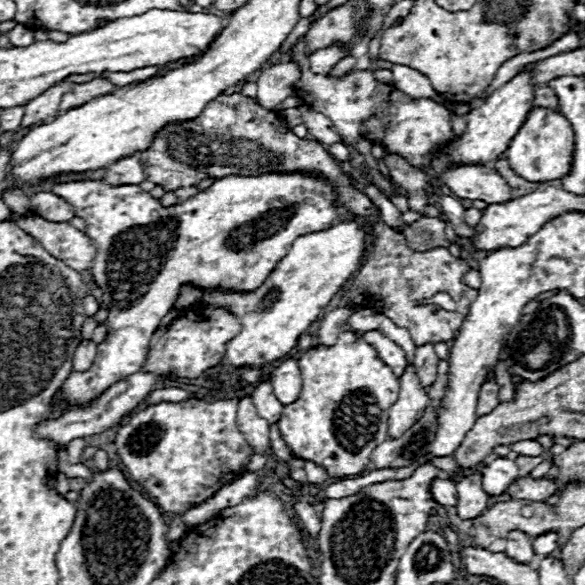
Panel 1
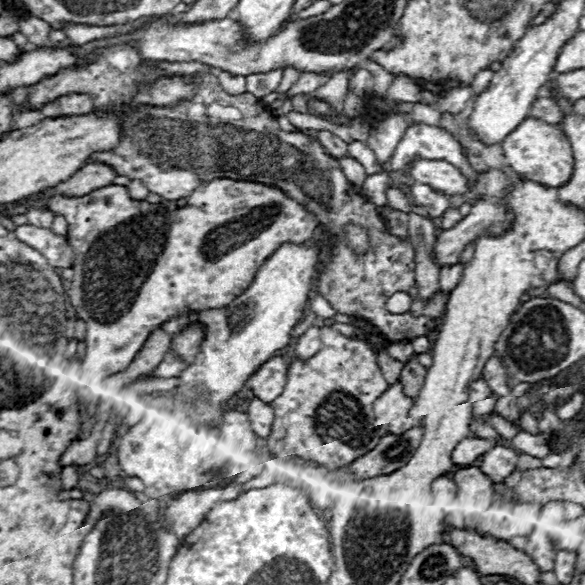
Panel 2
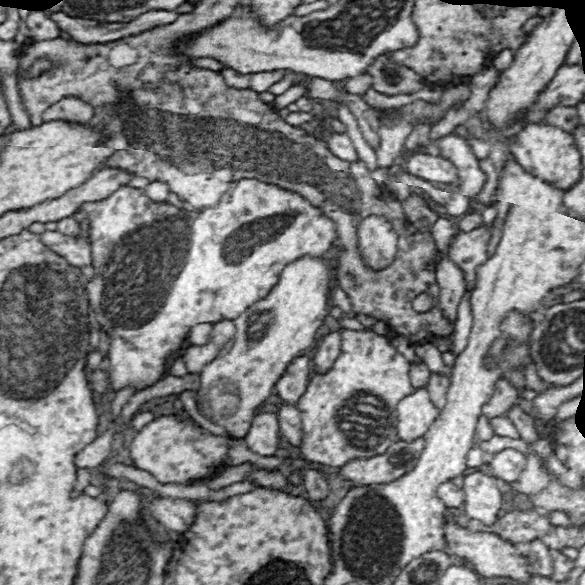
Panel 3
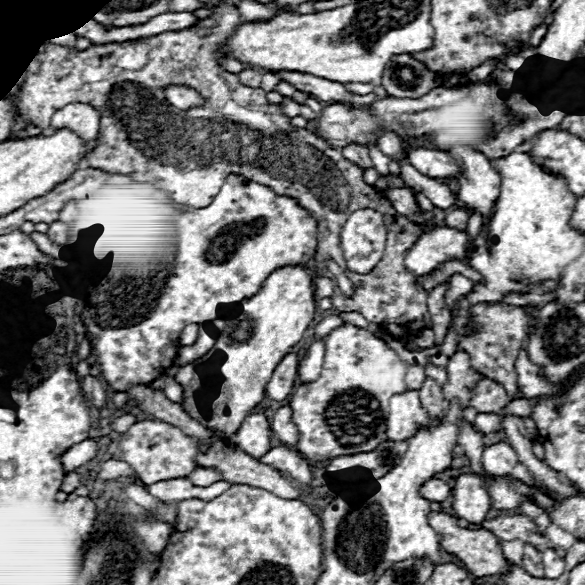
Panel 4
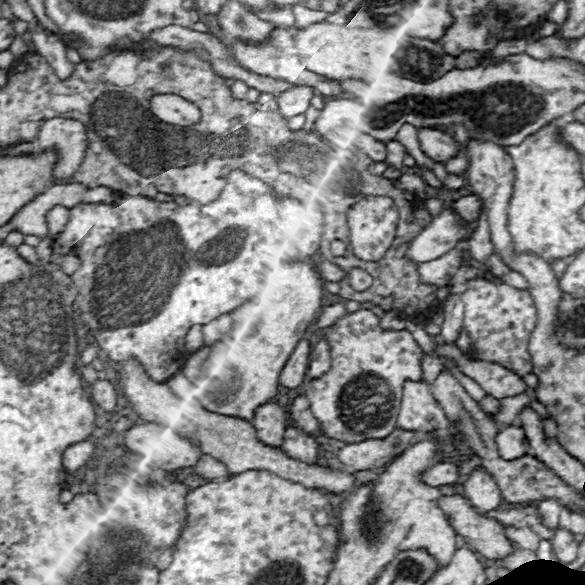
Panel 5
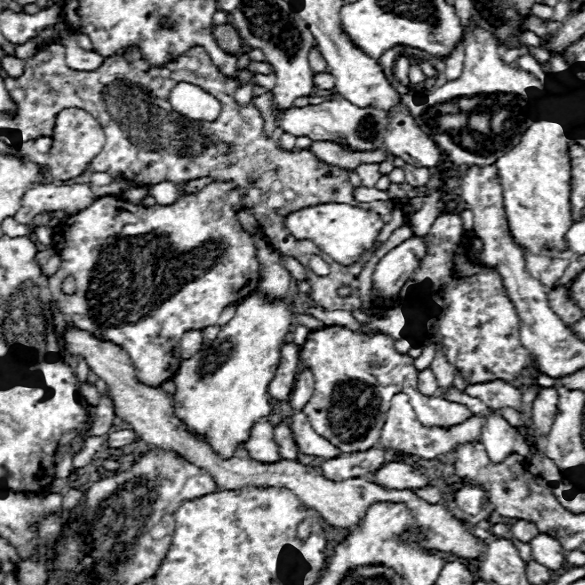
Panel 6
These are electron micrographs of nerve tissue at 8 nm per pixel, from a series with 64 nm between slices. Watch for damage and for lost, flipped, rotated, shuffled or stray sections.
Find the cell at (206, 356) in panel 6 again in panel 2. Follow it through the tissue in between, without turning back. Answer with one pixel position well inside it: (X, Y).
(241, 337)

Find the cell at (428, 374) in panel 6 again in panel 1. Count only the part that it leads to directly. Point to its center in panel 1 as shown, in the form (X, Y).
(393, 355)

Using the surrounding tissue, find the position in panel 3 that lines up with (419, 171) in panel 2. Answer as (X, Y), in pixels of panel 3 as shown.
(422, 169)

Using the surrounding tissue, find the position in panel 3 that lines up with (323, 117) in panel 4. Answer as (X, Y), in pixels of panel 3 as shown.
(312, 115)

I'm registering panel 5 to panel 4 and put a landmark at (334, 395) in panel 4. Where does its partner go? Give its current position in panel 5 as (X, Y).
(346, 383)

